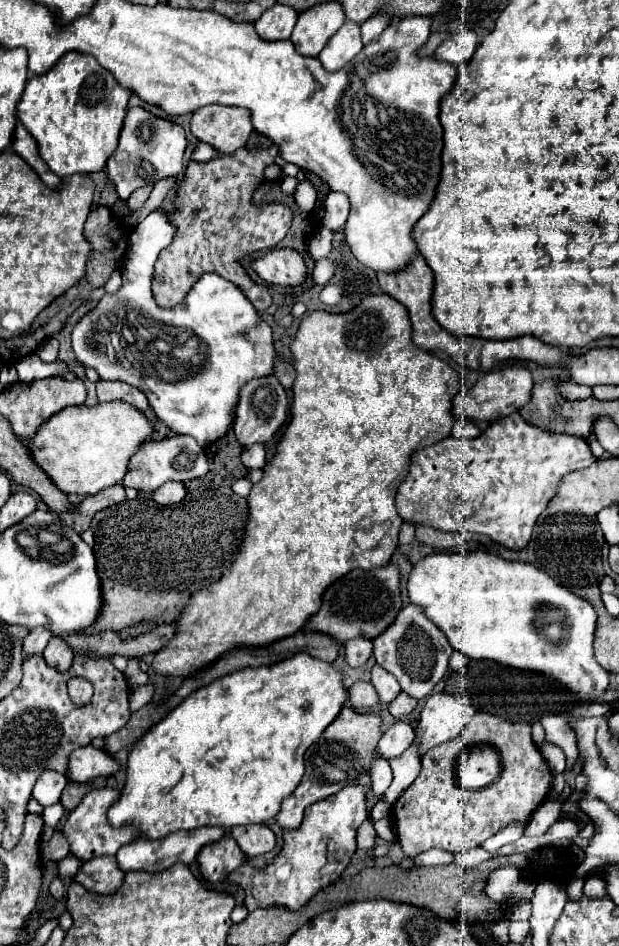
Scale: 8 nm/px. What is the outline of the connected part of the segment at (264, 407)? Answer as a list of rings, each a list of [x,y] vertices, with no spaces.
[[[275,375],[257,379],[257,381],[249,381],[243,389],[241,389],[241,397],[237,403],[237,421],[235,421],[235,435],[237,441],[243,447],[249,447],[253,443],[267,443],[271,441],[277,431],[281,429],[281,425],[287,419],[287,395],[283,385],[277,381]]]

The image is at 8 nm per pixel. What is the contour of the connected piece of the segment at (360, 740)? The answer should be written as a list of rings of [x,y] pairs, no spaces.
[[[345,705],[339,711],[339,717],[323,731],[319,741],[315,741],[315,745],[307,749],[305,775],[295,793],[289,797],[289,803],[283,803],[279,817],[275,817],[279,827],[297,829],[303,821],[305,807],[309,807],[311,803],[327,799],[347,785],[369,785],[369,757],[375,751],[381,735],[381,719],[375,713],[357,713],[355,709]]]

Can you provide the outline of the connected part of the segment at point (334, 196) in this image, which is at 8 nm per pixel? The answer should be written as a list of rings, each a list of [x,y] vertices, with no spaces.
[[[331,191],[325,201],[325,217],[323,225],[331,231],[339,231],[349,217],[349,197],[345,193]]]

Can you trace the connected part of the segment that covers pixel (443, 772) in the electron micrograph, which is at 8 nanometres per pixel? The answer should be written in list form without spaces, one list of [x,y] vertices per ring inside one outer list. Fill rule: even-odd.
[[[477,711],[459,737],[429,749],[421,757],[421,773],[391,805],[391,819],[397,831],[397,841],[407,857],[415,857],[431,847],[459,853],[479,847],[507,825],[527,823],[535,809],[549,797],[551,789],[553,775],[531,739],[531,725],[525,721],[505,721]],[[477,743],[489,743],[499,751],[503,773],[487,785],[487,789],[469,791],[455,781],[455,761],[461,751],[459,745]]]

